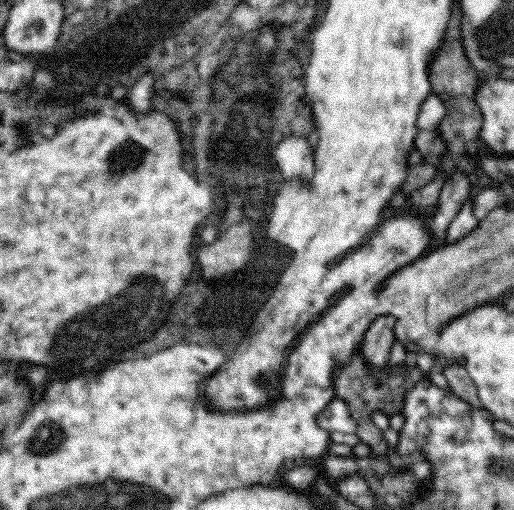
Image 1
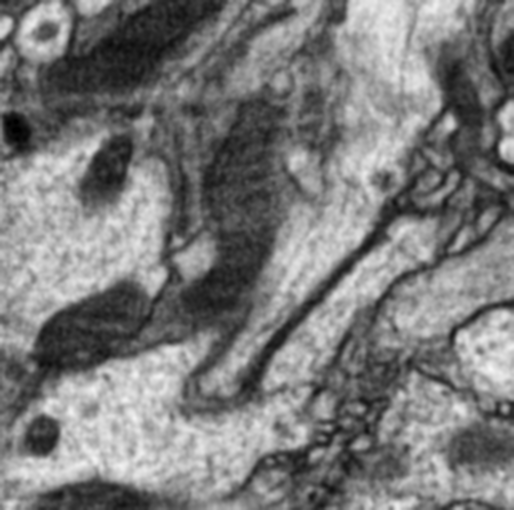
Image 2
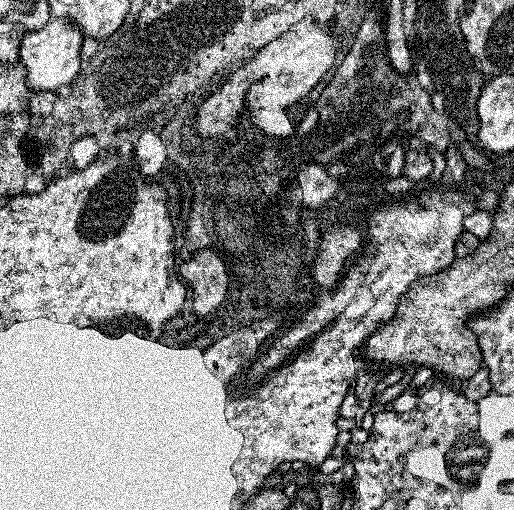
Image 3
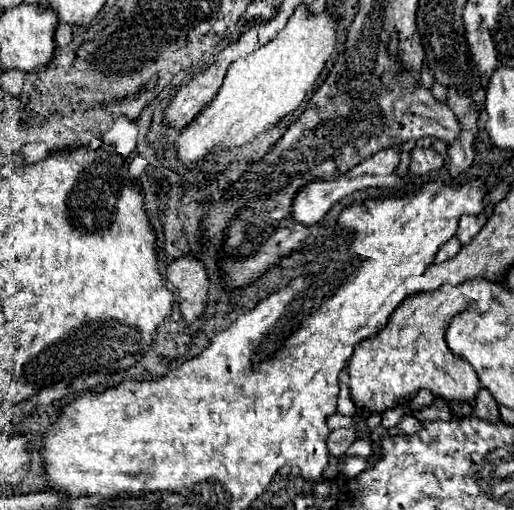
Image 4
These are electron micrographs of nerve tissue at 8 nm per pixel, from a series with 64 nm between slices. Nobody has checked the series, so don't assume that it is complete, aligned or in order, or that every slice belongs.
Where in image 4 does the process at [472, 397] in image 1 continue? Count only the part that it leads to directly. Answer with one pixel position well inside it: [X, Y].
[488, 408]

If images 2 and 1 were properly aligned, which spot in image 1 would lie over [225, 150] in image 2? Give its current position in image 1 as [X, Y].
[226, 137]

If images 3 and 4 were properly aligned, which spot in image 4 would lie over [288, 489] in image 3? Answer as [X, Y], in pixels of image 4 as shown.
[288, 496]

